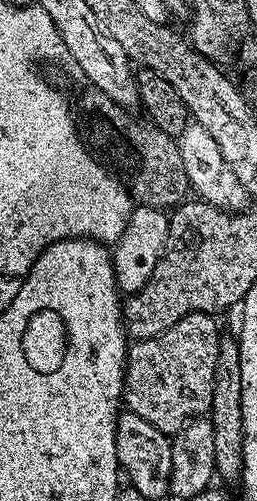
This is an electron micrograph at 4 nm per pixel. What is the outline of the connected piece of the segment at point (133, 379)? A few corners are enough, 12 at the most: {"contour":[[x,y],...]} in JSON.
{"contour":[[218,320],[130,342],[124,406],[167,436],[204,416]]}

